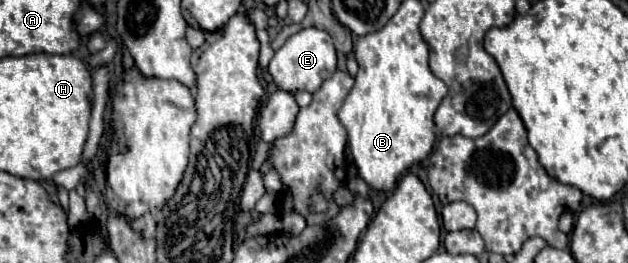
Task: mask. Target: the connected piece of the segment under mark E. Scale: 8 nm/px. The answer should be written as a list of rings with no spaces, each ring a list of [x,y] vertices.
[[[305,27],[291,35],[283,47],[273,55],[269,63],[269,73],[273,75],[273,81],[277,87],[295,93],[295,91],[309,91],[315,93],[323,81],[327,81],[337,67],[337,55],[333,47],[333,39],[327,31],[317,27]]]

